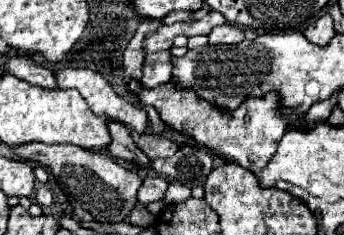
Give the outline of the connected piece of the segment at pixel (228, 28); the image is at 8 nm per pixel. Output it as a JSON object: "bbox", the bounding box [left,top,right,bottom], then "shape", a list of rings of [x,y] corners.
{"bbox":[209,24,245,44],"shape":[[[221,24],[211,30],[209,44],[239,44],[245,38],[243,28],[233,24]]]}

